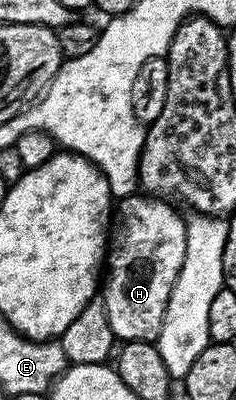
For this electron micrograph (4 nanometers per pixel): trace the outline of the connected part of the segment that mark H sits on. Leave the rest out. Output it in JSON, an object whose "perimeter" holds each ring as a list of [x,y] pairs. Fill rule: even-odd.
{"perimeter":[[[140,192],[129,193],[114,206],[114,217],[110,222],[110,241],[106,247],[106,281],[102,286],[102,299],[109,317],[109,327],[115,339],[125,342],[155,343],[160,337],[164,313],[170,300],[170,292],[180,275],[182,260],[186,256],[185,219],[180,219],[177,207],[165,204]]]}

